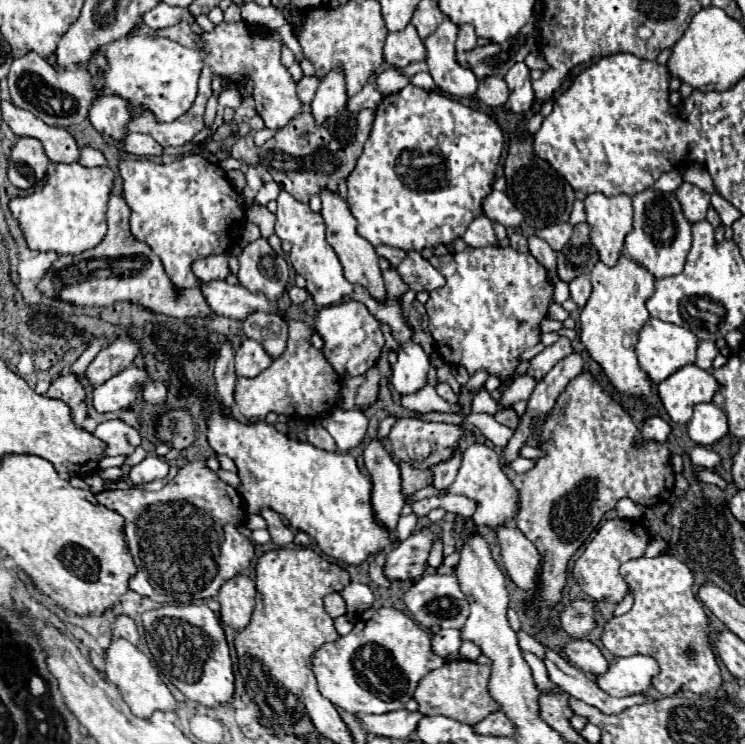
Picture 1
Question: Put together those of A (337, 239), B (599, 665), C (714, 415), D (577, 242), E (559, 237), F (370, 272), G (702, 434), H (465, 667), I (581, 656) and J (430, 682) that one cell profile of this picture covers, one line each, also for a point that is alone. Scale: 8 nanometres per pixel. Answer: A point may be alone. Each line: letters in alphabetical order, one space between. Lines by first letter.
A F
B I
C G
D
E
H J

